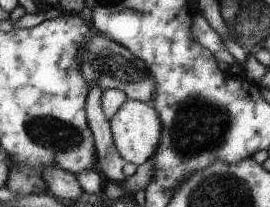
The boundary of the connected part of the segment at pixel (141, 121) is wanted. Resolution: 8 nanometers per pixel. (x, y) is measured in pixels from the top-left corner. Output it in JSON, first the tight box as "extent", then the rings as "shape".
{"extent":[109,99,161,164],"shape":[[[125,99],[109,123],[112,137],[126,163],[144,164],[161,140],[161,118],[152,102]]]}

